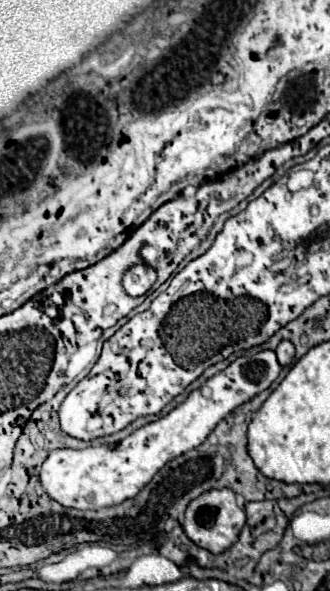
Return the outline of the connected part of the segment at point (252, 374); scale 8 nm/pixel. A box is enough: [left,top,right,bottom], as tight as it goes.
[40,350,282,510]

